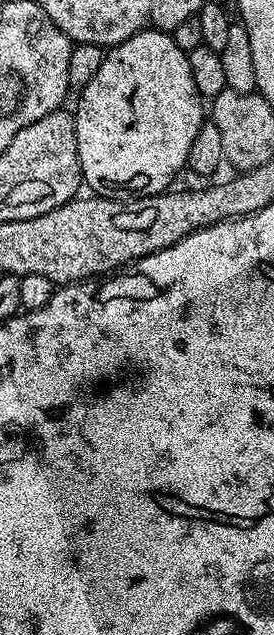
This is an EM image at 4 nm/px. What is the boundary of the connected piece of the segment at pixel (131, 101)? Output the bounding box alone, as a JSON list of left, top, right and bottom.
[74,30,204,200]

